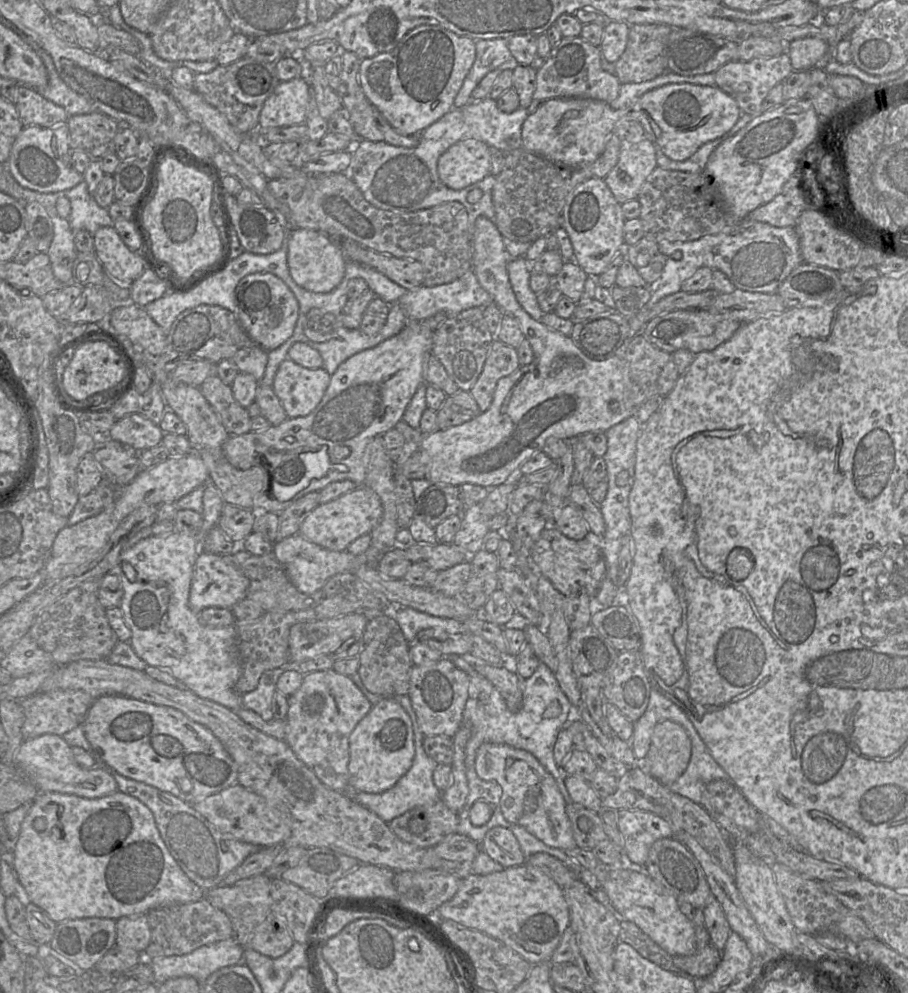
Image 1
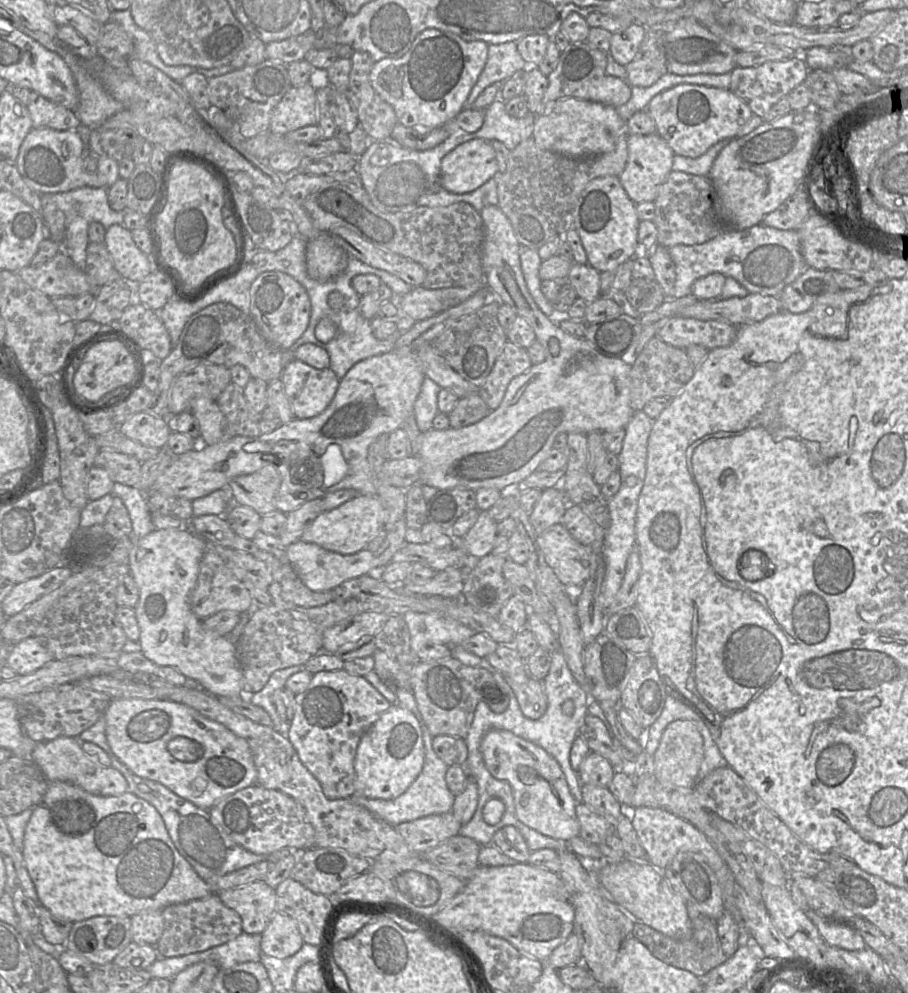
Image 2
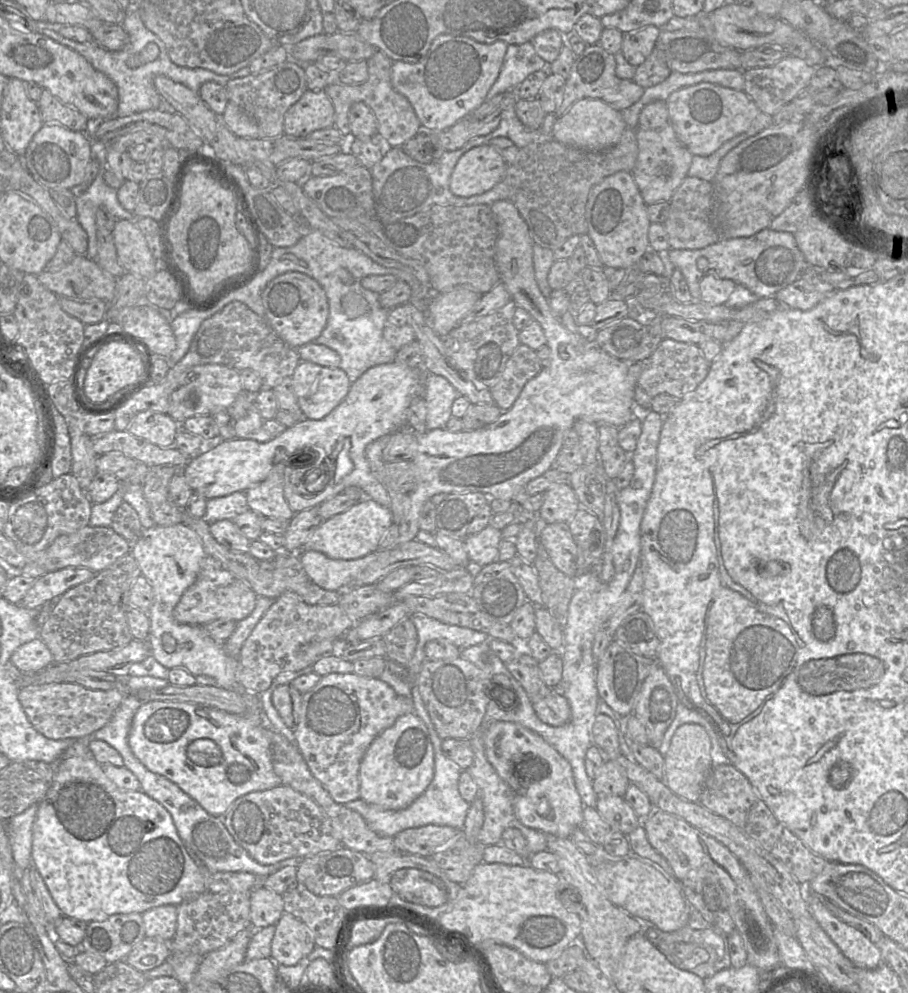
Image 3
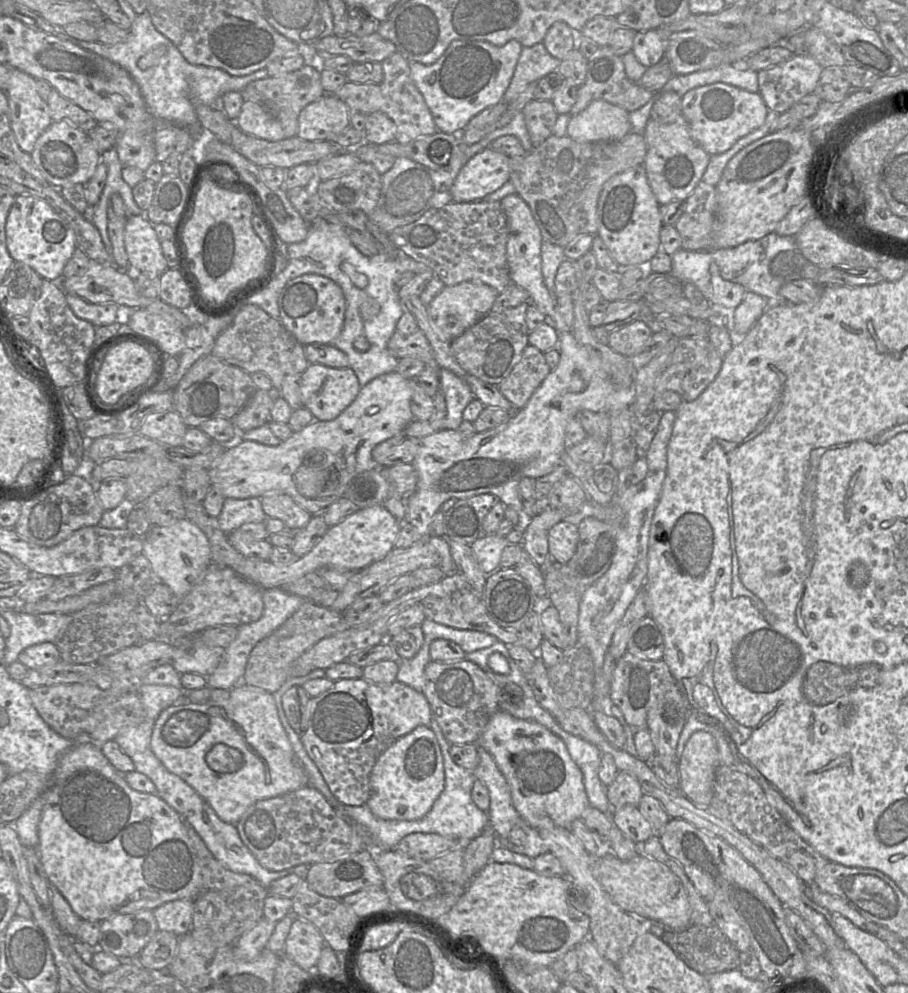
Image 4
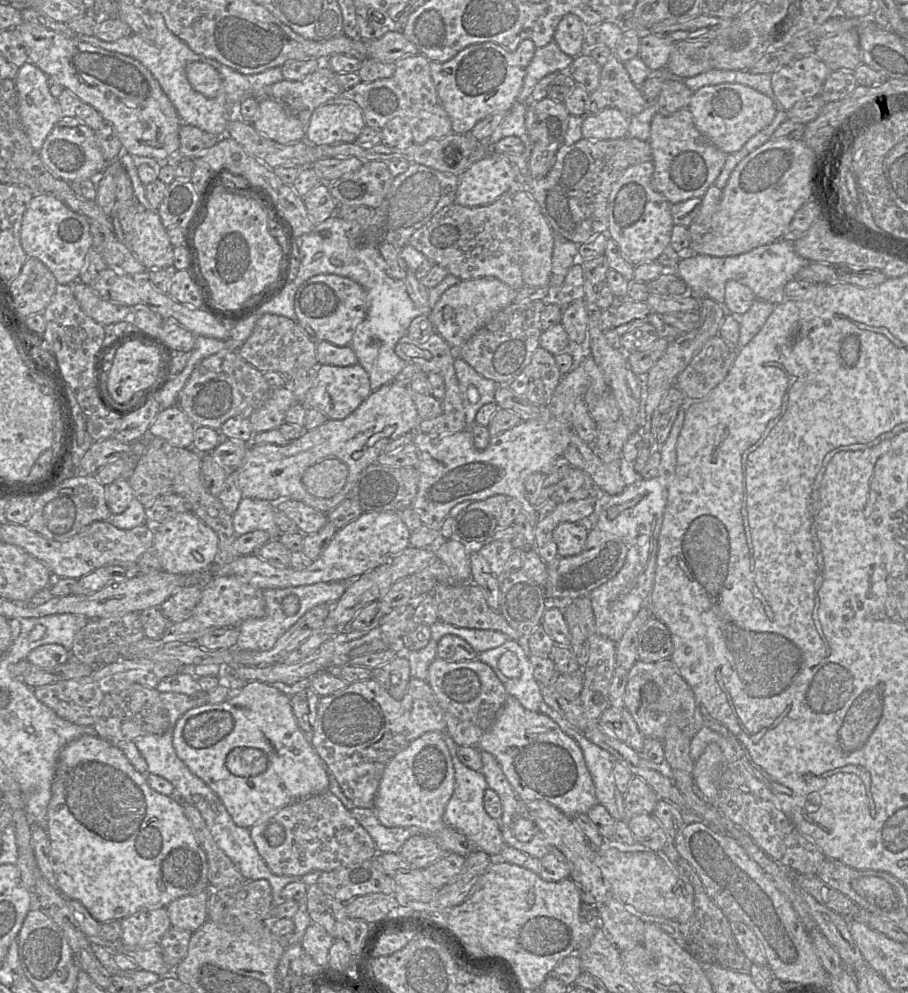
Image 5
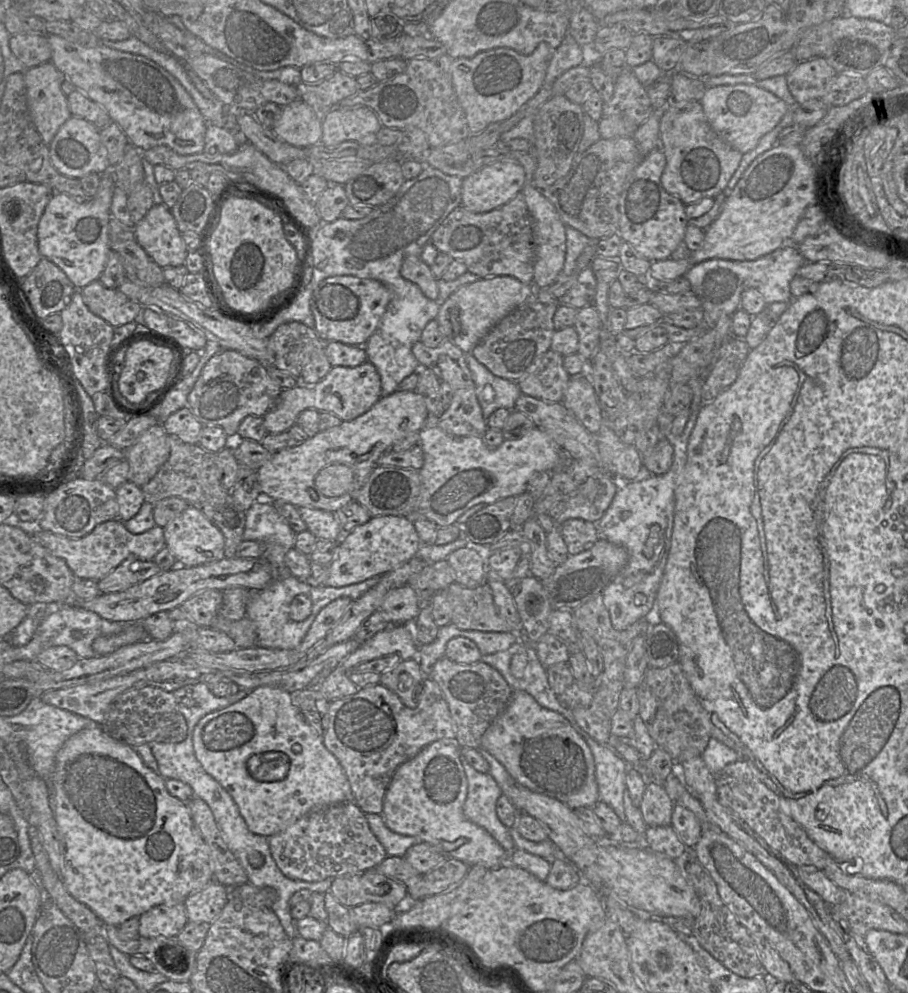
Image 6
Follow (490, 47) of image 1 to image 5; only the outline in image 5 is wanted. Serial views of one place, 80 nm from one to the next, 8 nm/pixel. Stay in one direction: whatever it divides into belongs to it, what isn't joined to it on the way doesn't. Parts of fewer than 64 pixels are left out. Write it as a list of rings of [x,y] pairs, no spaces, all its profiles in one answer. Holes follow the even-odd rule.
[[[554,41],[537,48],[526,68],[523,87],[517,101],[524,103],[531,95],[534,86],[546,75],[567,71],[573,59],[565,54]]]

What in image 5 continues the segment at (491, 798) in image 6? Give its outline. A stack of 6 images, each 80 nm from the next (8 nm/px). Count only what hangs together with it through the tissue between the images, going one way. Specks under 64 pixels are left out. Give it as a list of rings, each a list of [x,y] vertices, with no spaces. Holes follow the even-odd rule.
[[[457,756],[451,758],[455,771],[455,785],[453,795],[445,808],[444,821],[466,836],[492,859],[499,859],[499,854],[506,844],[502,837],[499,821],[490,817],[484,809],[483,797],[488,789],[485,777],[480,771],[466,767]]]

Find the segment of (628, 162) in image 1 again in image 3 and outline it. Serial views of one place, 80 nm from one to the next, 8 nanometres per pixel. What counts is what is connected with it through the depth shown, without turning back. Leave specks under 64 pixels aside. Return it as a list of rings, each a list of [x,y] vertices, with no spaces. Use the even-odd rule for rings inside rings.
[[[672,125],[660,131],[637,129],[635,134],[639,153],[631,173],[642,198],[647,205],[669,202],[684,179],[688,177],[693,155],[677,139]]]

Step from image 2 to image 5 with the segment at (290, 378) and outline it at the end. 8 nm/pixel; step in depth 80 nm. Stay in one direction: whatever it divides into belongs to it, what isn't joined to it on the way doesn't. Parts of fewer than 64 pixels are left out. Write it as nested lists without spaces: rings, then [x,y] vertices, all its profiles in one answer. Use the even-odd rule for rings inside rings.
[[[322,364],[301,404],[307,409],[323,412],[329,420],[341,420],[353,413],[372,391],[369,375],[361,365],[342,367]]]

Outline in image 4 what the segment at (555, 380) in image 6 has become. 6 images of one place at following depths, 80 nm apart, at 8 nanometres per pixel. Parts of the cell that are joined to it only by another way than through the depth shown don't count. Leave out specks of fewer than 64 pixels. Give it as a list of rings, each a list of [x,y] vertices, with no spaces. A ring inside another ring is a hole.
[[[528,345],[510,375],[497,386],[516,409],[521,409],[551,371],[544,353]]]

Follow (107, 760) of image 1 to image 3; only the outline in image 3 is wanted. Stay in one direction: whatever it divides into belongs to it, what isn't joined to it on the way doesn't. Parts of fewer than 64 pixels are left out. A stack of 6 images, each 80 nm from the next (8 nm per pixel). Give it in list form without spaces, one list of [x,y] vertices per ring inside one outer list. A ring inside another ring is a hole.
[[[239,692],[248,703],[246,714],[175,701],[141,702],[132,718],[128,744],[138,760],[150,771],[175,783],[213,816],[220,817],[239,797],[250,792],[281,786],[272,765],[268,723],[258,693]],[[197,740],[214,742],[214,750],[202,765],[187,757],[188,745]]]

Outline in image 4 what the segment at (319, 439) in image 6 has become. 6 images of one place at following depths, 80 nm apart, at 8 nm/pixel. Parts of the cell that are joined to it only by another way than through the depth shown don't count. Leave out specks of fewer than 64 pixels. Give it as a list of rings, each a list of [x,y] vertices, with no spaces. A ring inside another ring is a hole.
[[[397,371],[378,376],[361,387],[355,400],[338,417],[330,421],[314,420],[276,446],[244,441],[239,434],[224,444],[227,449],[209,469],[211,488],[225,498],[233,499],[261,498],[270,493],[283,493],[310,514],[322,513],[344,497],[344,492],[354,477],[377,466],[372,458],[374,447],[401,433],[414,420],[411,412],[412,381]],[[325,450],[335,457],[338,485],[328,497],[306,498],[297,490],[295,473]]]

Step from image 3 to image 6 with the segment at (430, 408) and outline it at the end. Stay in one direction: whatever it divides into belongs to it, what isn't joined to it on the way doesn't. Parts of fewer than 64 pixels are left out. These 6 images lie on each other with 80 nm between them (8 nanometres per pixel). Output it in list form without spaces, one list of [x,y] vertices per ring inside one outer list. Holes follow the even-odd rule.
[[[466,353],[465,362],[476,385],[476,393],[487,418],[499,408],[513,410],[522,392],[515,381],[495,376],[470,353]]]

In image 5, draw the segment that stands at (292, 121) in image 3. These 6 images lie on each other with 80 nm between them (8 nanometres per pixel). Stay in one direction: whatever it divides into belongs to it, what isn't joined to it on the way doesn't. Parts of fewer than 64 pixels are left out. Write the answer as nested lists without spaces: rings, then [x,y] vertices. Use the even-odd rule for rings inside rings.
[[[336,98],[314,110],[306,125],[305,140],[315,145],[350,143],[365,127],[363,112],[357,104]]]

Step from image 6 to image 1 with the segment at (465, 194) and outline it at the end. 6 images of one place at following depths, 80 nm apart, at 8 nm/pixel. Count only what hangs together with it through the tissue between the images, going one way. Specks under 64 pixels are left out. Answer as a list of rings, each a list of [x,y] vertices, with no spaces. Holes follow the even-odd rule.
[[[477,139],[457,142],[438,159],[440,180],[453,190],[464,189],[490,175],[492,150]]]

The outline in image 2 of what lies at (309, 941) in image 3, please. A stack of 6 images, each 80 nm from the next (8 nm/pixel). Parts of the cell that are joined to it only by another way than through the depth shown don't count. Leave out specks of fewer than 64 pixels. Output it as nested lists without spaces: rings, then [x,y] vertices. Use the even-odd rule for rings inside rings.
[[[277,911],[260,935],[262,955],[277,959],[293,956],[304,945],[296,921]]]

